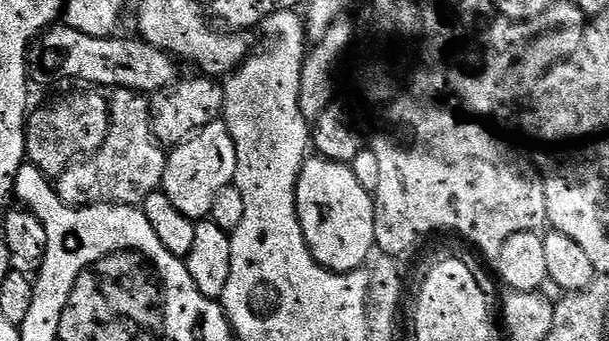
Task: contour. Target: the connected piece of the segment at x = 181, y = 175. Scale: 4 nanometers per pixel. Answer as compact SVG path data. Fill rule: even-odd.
M218 120L207 124L191 138L172 147L165 159L165 171L160 189L182 216L194 220L205 220L210 217L212 205L219 192L231 182L227 167L236 164L236 148L229 136L224 121ZM225 162L227 164L225 170Z

